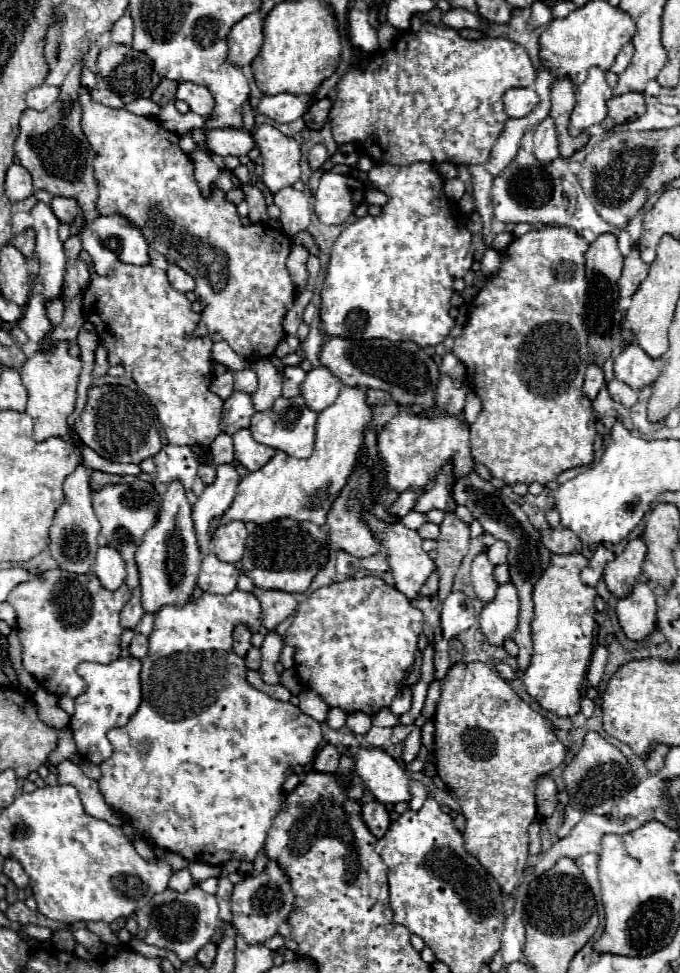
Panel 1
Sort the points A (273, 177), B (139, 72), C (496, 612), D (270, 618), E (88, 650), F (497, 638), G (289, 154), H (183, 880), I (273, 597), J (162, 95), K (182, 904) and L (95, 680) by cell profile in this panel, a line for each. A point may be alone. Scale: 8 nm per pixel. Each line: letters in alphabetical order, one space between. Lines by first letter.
A G
B
C F
D I
E
H
J
K
L

